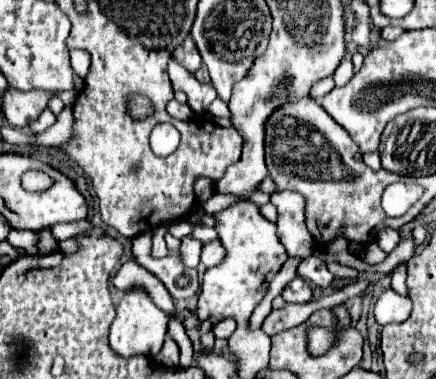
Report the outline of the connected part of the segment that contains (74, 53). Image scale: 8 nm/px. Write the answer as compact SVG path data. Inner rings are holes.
M70 50L70 64L80 78L84 78L90 72L90 54L86 50Z

